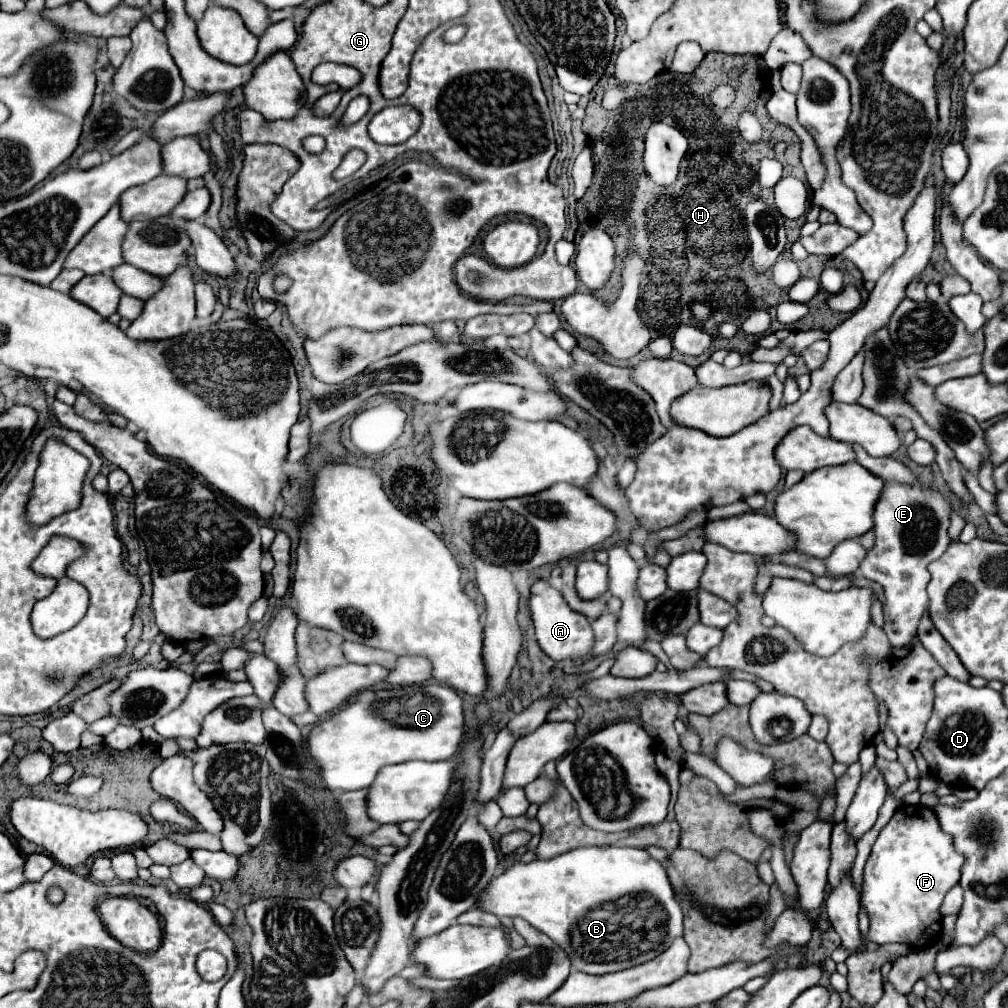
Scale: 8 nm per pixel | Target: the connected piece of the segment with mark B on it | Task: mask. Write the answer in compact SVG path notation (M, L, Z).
M579 847L547 861L517 861L513 867L499 873L491 887L483 891L479 907L497 917L521 917L529 921L571 955L575 971L589 975L621 971L655 959L655 955L661 955L675 937L683 935L683 911L675 899L667 869L645 849L631 847Z

